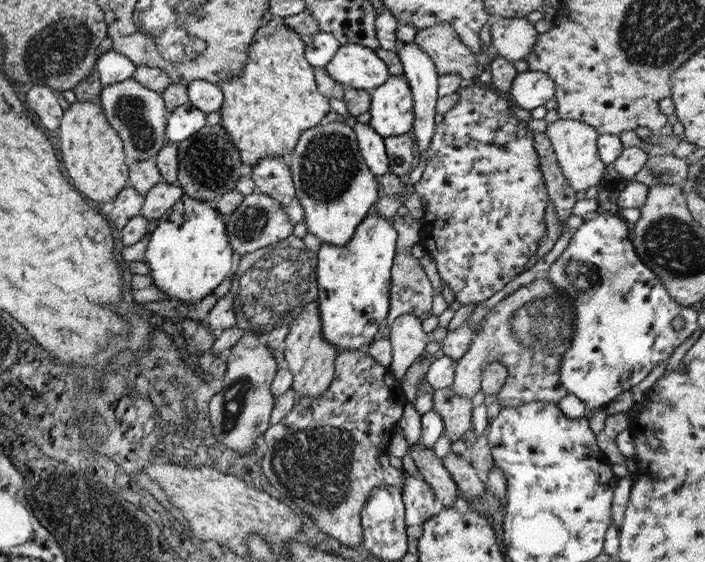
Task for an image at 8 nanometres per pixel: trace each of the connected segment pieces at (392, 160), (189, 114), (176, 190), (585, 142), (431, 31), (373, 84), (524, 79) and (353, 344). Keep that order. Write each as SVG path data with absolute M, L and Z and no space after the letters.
M409 133L401 136L387 136L383 139L389 171L403 179L413 168L413 160L415 160L411 153L413 141Z
M188 102L179 105L167 114L165 138L178 143L191 136L205 125L204 112L190 105Z
M162 181L152 186L144 194L144 201L138 214L149 221L157 219L177 202L182 193L182 188L177 186L177 184Z
M557 119L546 126L544 134L551 142L551 148L559 168L567 181L567 184L578 190L587 190L589 186L595 186L605 170L605 163L601 162L596 150L597 132L592 126L573 119Z
M433 24L414 35L415 46L433 62L439 75L455 73L469 82L481 71L475 63L475 55L447 24Z
M353 43L339 45L324 70L345 88L368 92L383 84L390 75L386 65L370 48Z
M527 70L512 79L509 93L516 106L530 111L554 96L554 82L543 72Z
M369 211L343 246L320 243L316 250L316 287L321 336L337 351L352 351L369 344L388 313L390 269L397 230L391 222Z

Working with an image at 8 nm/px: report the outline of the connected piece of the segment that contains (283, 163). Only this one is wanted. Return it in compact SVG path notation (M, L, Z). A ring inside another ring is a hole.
M281 155L264 156L247 169L257 190L278 200L294 226L302 220L304 212L295 196L295 187L287 163L287 158Z

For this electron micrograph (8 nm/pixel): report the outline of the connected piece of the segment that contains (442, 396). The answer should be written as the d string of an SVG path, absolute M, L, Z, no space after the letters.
M452 388L432 389L432 408L443 423L442 432L448 436L450 443L460 440L461 435L471 428L471 399L459 396Z

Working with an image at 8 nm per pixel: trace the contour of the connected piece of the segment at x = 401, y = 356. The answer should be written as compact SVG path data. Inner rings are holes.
M404 314L393 319L390 324L387 339L392 348L392 359L387 367L396 379L403 378L407 368L422 354L428 342L421 322L412 314Z

